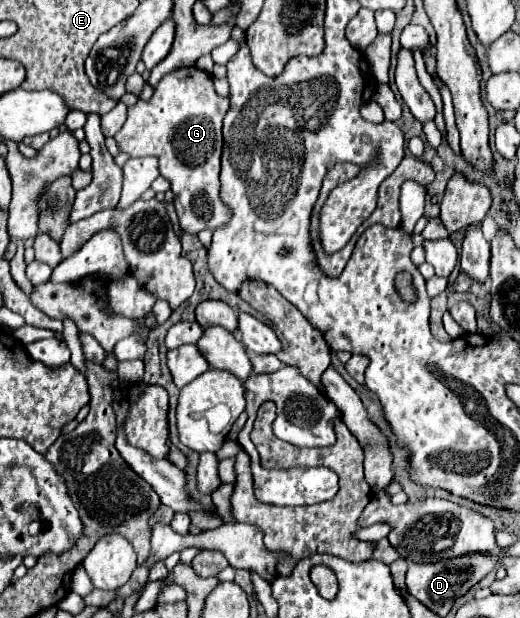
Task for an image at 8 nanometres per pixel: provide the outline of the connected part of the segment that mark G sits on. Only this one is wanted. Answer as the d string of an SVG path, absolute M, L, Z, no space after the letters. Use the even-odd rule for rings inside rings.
M196 67L176 69L162 77L150 101L138 99L134 107L128 107L128 119L120 133L114 137L124 153L130 157L146 157L154 155L160 161L160 175L172 183L174 191L174 207L180 219L182 231L190 235L198 235L204 229L218 229L226 225L232 217L230 207L220 199L220 157L222 157L222 119L230 107L228 97L220 97L214 89L214 77Z

